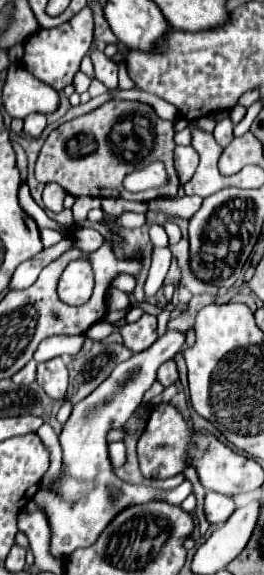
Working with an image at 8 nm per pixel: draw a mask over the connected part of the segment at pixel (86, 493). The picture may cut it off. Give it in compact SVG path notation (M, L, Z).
M167 330L159 342L155 342L149 350L133 354L127 362L119 364L111 376L87 398L73 406L69 420L59 434L59 442L63 448L63 472L61 478L53 484L51 492L39 490L33 502L47 514L51 524L51 554L55 558L67 558L71 550L91 546L99 536L99 530L111 522L111 518L123 510L127 504L143 504L151 500L165 500L171 504L181 504L193 490L191 482L183 482L175 490L155 490L149 486L131 486L115 478L111 470L111 462L107 456L107 440L105 434L111 428L121 428L127 418L141 404L143 394L155 382L157 368L171 360L185 344L185 332Z

